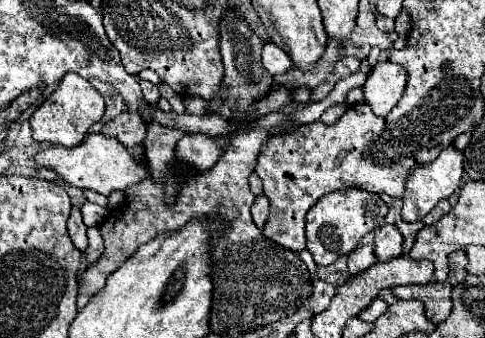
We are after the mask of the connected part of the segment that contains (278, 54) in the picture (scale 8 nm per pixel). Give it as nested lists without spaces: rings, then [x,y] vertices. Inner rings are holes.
[[[269,42],[265,44],[261,57],[263,67],[265,67],[271,75],[285,73],[285,71],[291,69],[291,61],[289,61],[289,57],[285,57],[283,49],[277,47],[274,43]]]

